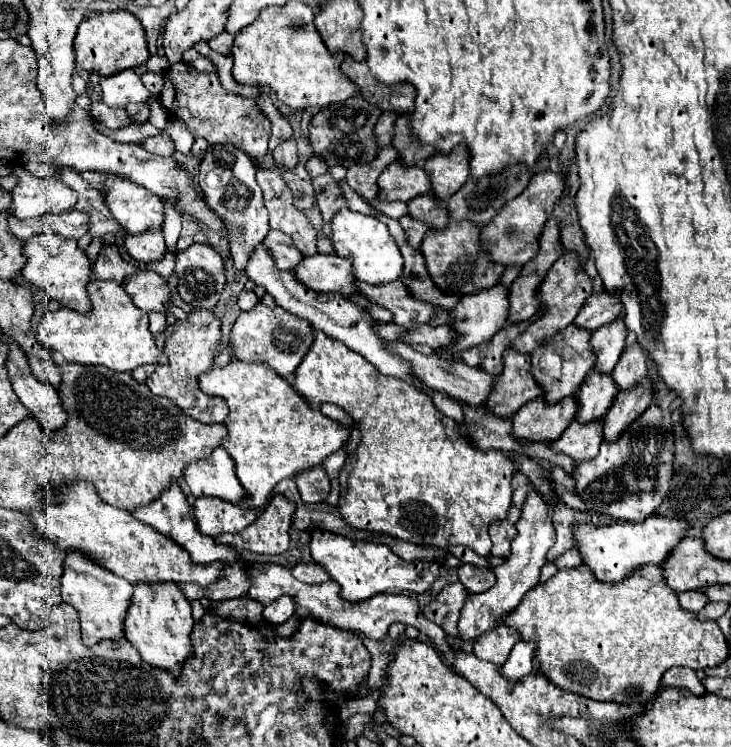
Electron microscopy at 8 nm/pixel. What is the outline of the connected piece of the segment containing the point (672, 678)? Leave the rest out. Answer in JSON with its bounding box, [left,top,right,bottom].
[662,667,704,695]

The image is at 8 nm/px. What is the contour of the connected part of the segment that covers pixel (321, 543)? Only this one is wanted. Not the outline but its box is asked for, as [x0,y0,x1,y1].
[310,529,440,603]

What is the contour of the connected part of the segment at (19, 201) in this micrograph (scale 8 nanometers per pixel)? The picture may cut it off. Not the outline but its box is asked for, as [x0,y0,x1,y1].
[12,167,76,219]

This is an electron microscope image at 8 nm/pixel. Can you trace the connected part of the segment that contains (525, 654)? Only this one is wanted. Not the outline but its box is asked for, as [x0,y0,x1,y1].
[500,641,534,681]

